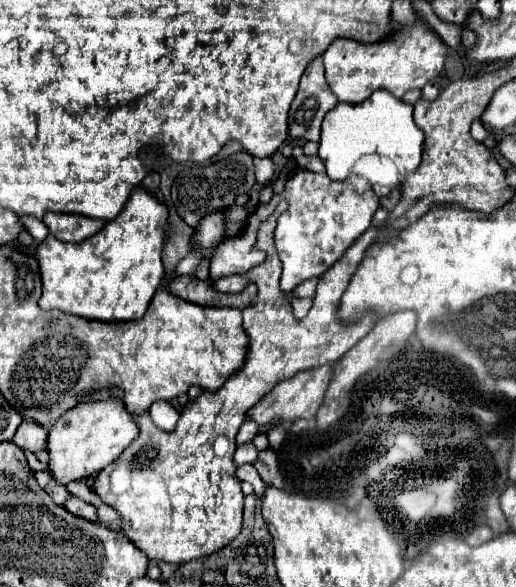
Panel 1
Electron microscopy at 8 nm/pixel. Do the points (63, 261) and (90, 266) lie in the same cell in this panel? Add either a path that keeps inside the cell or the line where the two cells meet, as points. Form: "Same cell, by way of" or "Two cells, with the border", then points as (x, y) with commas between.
Same cell, by way of (84, 261)

